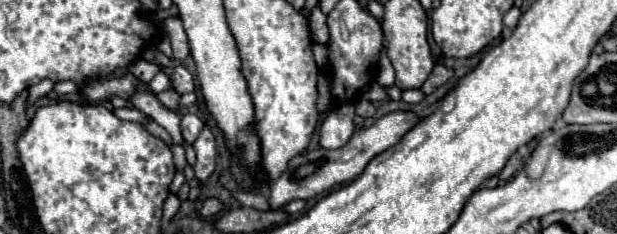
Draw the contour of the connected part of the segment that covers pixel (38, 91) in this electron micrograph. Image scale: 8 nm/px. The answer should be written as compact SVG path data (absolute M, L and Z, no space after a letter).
M44 79L44 81L40 81L38 85L32 85L32 87L28 89L28 103L36 103L36 99L44 97L50 89L52 89L52 81L50 81L50 79Z

